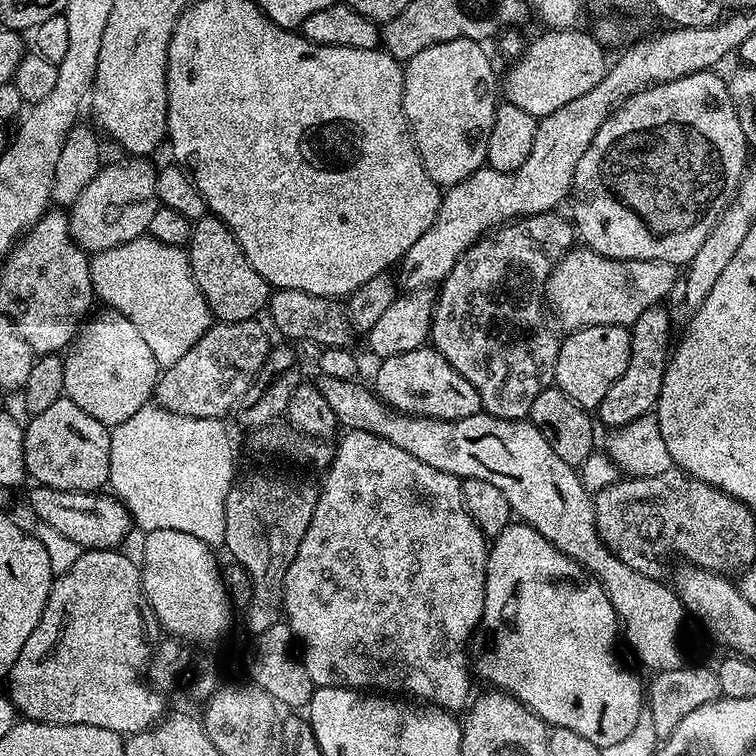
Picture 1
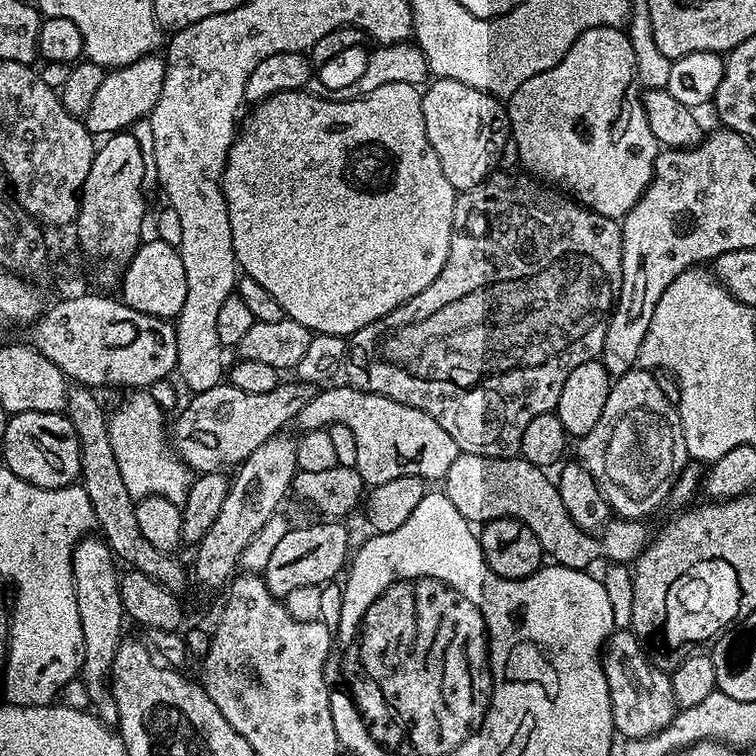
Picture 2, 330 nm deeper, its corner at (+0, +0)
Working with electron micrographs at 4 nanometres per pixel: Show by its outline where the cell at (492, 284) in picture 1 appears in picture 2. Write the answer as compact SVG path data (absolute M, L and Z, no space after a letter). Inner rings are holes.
M500 170L489 176L484 183L459 193L454 206L450 254L446 258L446 266L442 266L442 274L438 274L438 278L434 278L434 282L430 282L426 290L414 294L414 298L410 298L405 304L390 310L390 314L370 322L370 326L362 326L362 330L354 333L346 344L347 383L351 387L394 398L394 402L402 402L430 414L430 418L434 418L434 422L438 422L438 426L442 426L442 430L446 430L446 434L454 438L461 453L469 452L500 459L520 456L522 434L526 425L533 418L538 418L538 414L546 414L555 409L558 394L562 394L562 386L566 386L566 378L570 378L570 370L574 370L574 366L582 366L582 362L590 362L599 357L606 342L608 319L616 307L616 298L620 295L622 286L620 224L590 211L563 191L545 186L531 175L516 175L520 174Z

